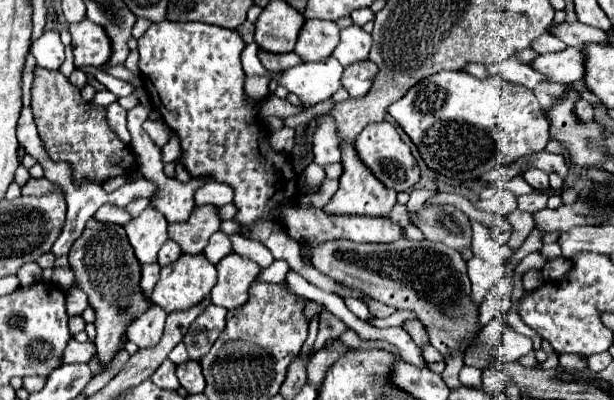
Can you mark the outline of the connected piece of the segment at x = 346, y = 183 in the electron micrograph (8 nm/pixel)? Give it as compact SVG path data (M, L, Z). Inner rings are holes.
M342 145L342 165L344 173L340 177L340 189L324 207L324 213L330 215L366 215L366 217L388 217L392 207L396 205L396 191L384 187L370 169L358 159L352 145Z

